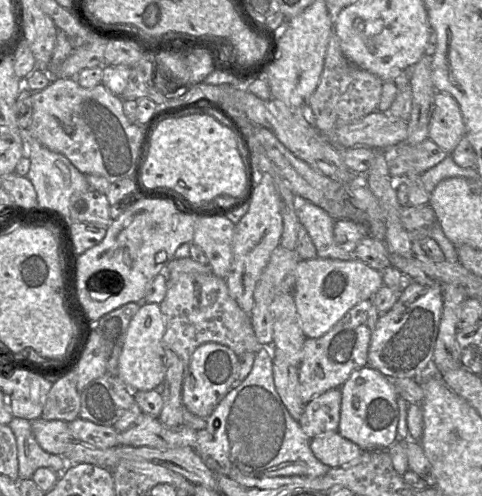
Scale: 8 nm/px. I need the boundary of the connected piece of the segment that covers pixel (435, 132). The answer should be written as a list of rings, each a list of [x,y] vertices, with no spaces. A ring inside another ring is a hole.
[[[436,92],[429,124],[429,139],[450,155],[465,136],[465,124],[457,101],[447,93]]]

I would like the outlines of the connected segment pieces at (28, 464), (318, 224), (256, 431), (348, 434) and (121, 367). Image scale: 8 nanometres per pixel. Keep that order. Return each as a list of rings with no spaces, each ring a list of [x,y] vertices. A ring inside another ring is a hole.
[[[13,417],[8,425],[16,438],[20,480],[32,479],[34,472],[40,467],[53,471],[64,467],[63,456],[50,454],[38,444],[29,420]]]
[[[306,201],[296,210],[299,223],[308,232],[317,251],[318,258],[341,261],[356,260],[354,252],[346,252],[341,249],[334,239],[335,220],[323,209]]]
[[[272,343],[255,354],[248,376],[231,388],[206,418],[206,427],[197,431],[195,451],[216,475],[319,477],[330,469],[314,456],[311,439],[290,415],[277,393],[273,378],[274,349]]]
[[[370,366],[355,370],[340,387],[341,408],[337,432],[357,444],[364,452],[387,450],[396,443],[399,422],[398,394],[388,377]]]
[[[144,303],[131,319],[118,363],[118,378],[132,391],[154,390],[165,378],[165,321],[159,304]]]

